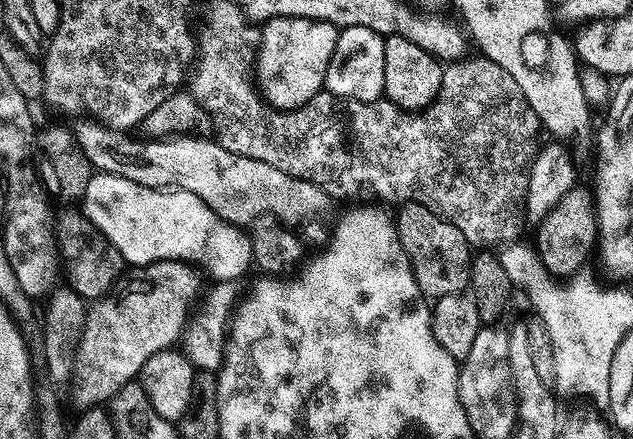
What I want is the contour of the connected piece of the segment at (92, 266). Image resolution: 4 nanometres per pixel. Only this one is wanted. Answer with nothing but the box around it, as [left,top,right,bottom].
[55,210,122,301]

